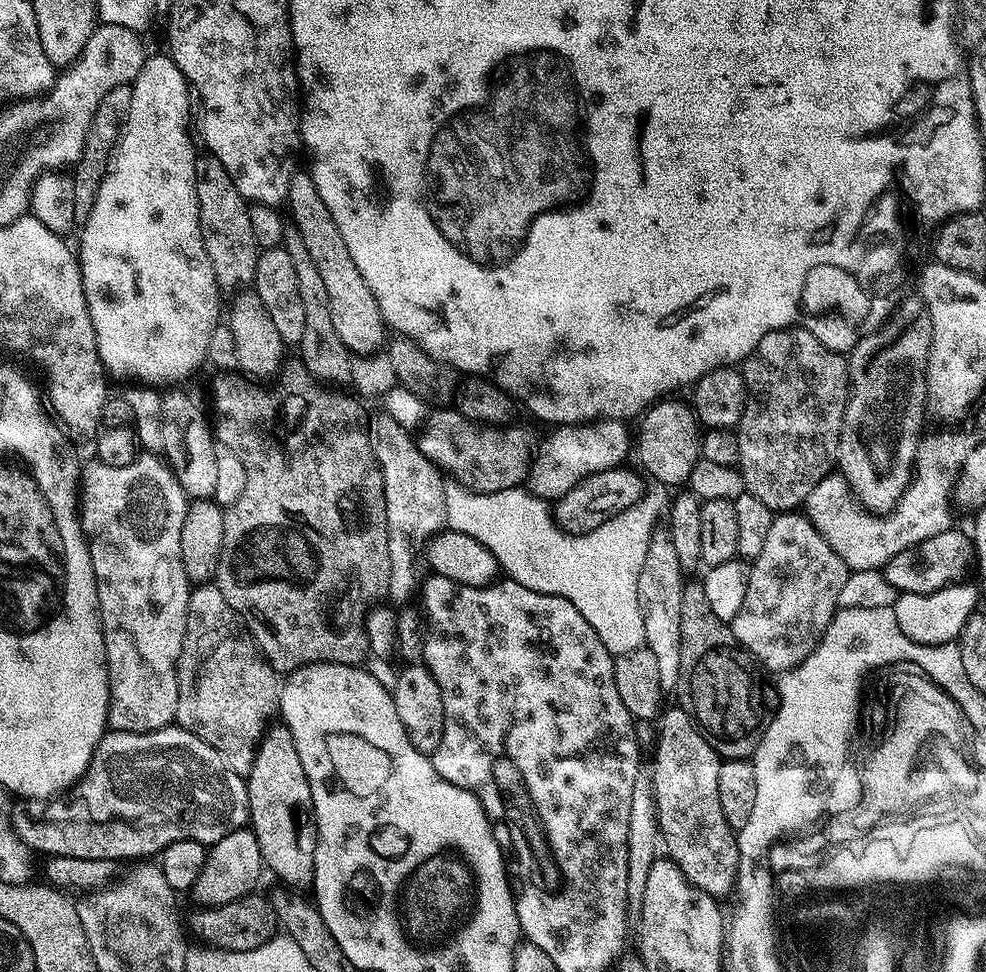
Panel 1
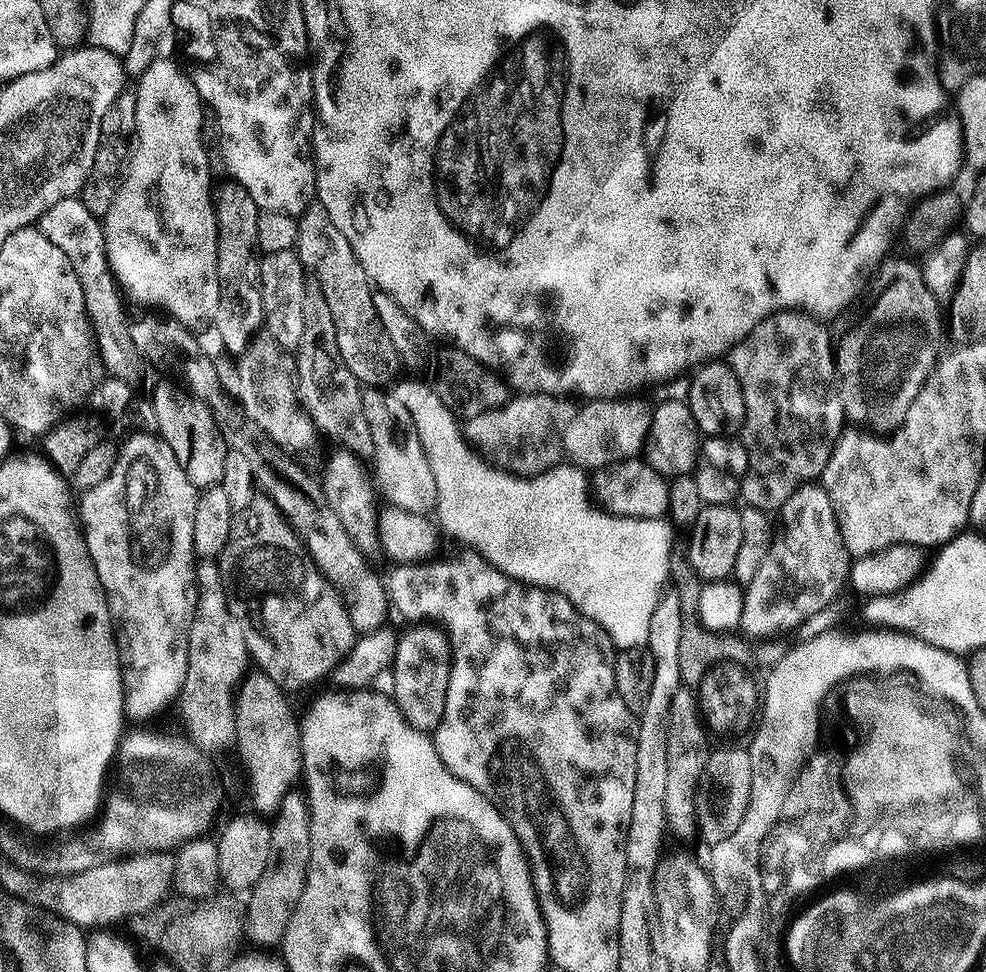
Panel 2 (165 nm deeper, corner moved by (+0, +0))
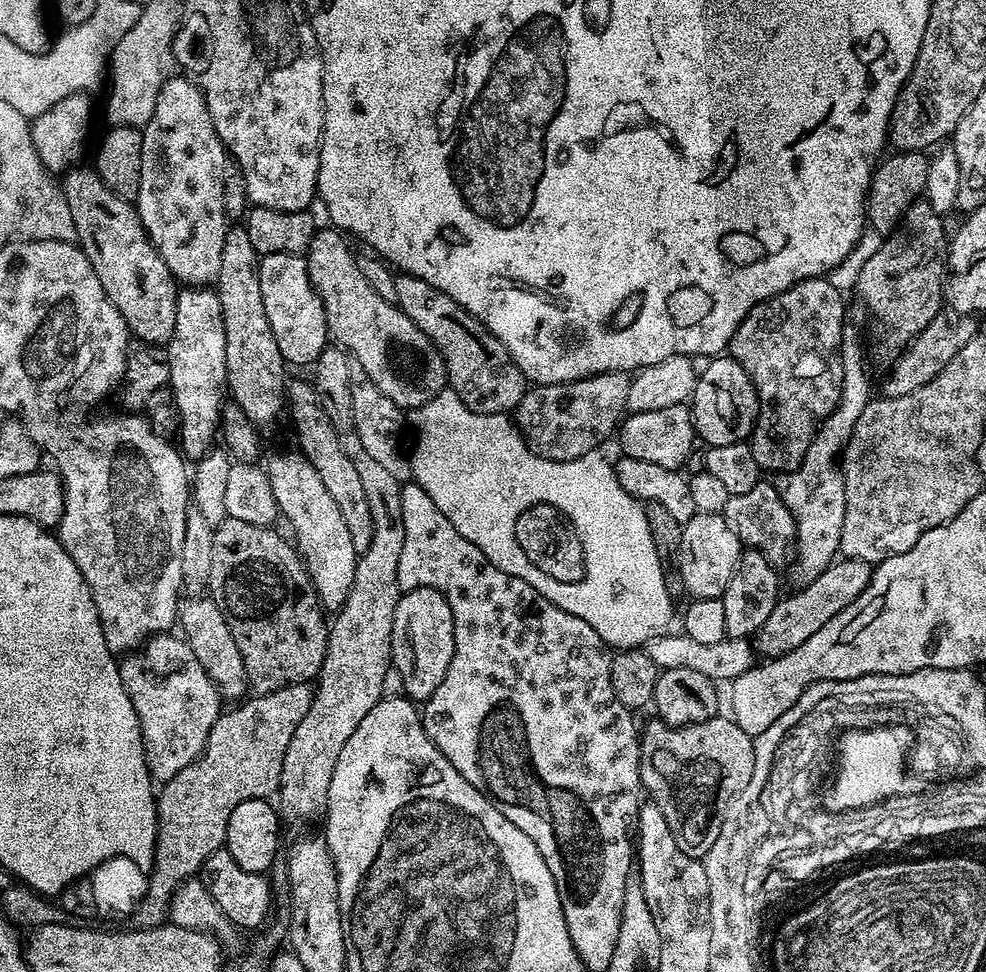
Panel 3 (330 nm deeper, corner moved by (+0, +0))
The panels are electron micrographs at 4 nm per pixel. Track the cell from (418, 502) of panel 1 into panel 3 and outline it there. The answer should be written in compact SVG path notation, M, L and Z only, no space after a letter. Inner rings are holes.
M355 358L350 359L350 391L353 394L351 405L354 408L354 426L358 432L358 437L366 446L366 451L379 463L384 469L390 470L394 477L401 482L408 482L413 479L412 462L409 453L404 452L404 416L405 409L400 408L362 370L362 366Z

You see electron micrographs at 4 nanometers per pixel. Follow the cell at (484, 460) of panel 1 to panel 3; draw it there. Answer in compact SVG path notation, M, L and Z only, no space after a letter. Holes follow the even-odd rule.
M607 372L565 384L538 384L529 387L524 393L522 402L518 402L518 406L514 409L514 423L528 447L542 458L558 462L582 458L582 454L597 451L601 447L600 443L611 432L613 435L617 431L628 406L629 383L629 373Z

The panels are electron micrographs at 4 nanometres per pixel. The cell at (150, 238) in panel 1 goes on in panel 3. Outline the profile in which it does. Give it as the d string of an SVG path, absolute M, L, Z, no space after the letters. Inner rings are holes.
M173 76L164 81L157 93L153 114L141 129L141 136L139 193L134 200L143 228L181 285L211 285L222 270L222 248L230 227L223 206L224 182L230 168L230 157L218 138L206 98L196 84L184 76Z

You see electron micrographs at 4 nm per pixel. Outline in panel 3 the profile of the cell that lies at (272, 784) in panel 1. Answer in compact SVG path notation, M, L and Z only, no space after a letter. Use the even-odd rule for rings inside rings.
M192 594L188 597L181 599L178 609L179 631L183 639L188 641L190 650L194 650L194 658L202 662L202 670L206 670L210 682L214 682L221 697L225 701L232 700L228 702L239 701L249 691L249 687L246 666L242 662L242 654L238 654L238 642L234 642L234 634L230 634L230 626L226 626L226 618L222 618L222 610L218 610L211 595Z

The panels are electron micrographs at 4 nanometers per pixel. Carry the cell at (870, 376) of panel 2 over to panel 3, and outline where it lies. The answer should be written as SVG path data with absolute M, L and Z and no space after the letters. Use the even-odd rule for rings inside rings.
M915 200L902 217L902 227L885 239L878 254L872 255L857 278L855 295L860 295L860 300L868 307L869 314L876 319L876 341L873 342L872 348L880 360L895 361L912 339L925 331L923 328L933 327L932 319L939 314L940 304L942 308L945 303L944 285L950 240L946 232L944 236L944 220L945 217L935 212L927 200Z

